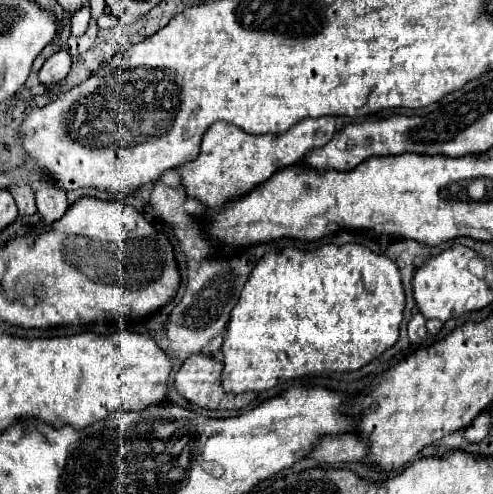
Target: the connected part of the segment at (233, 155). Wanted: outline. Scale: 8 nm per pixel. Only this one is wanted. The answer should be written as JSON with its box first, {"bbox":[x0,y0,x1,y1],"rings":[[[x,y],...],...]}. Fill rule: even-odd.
{"bbox":[179,117,335,211],"rings":[[[335,117],[299,121],[295,129],[281,135],[249,135],[243,129],[219,121],[205,131],[199,155],[189,163],[179,165],[181,185],[185,187],[187,197],[201,201],[209,211],[217,211],[217,207],[229,199],[237,199],[243,193],[249,193],[249,189],[265,183],[275,171],[295,165],[309,151],[329,143],[335,133],[335,121]]]}

